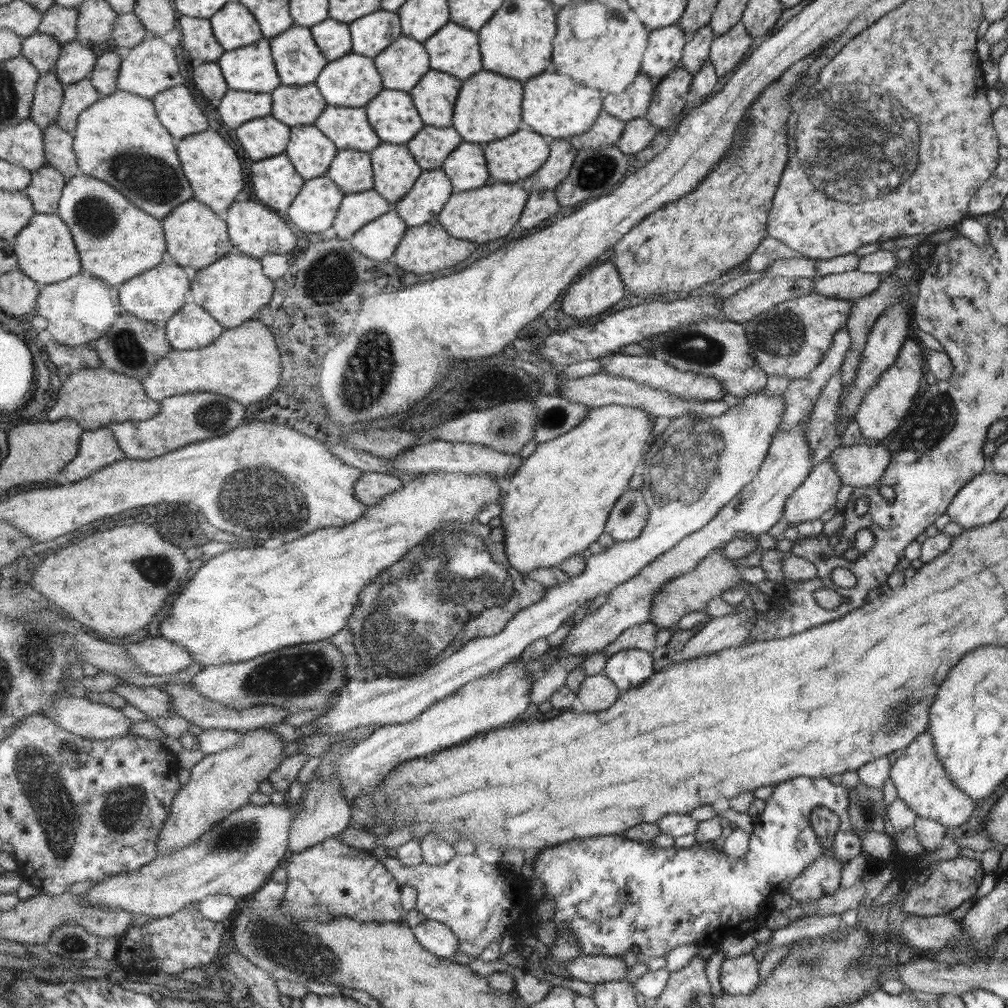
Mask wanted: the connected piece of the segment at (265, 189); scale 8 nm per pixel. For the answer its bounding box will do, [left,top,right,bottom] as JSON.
[251,153,308,214]

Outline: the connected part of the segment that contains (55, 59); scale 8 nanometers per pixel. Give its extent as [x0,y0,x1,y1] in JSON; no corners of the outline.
[23,30,63,76]

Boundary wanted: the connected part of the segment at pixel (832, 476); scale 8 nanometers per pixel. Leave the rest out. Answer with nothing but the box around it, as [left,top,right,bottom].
[783,458,841,524]

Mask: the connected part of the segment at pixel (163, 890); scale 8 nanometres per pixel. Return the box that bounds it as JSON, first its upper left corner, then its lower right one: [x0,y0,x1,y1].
[83,791,308,919]

